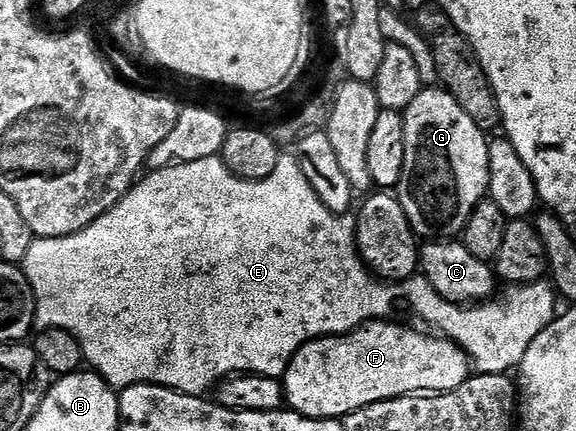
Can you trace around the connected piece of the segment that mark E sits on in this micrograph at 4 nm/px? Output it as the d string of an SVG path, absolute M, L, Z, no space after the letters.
M293 153L282 154L281 160L275 165L275 173L271 173L271 177L266 179L241 179L229 172L229 166L220 157L177 163L174 167L149 171L144 177L138 178L133 188L110 211L103 213L103 217L99 217L91 225L87 225L87 229L67 237L34 238L31 249L27 249L23 270L37 302L36 326L41 329L46 327L67 329L67 333L71 333L81 342L85 363L115 389L124 389L140 383L154 383L184 395L202 397L208 396L219 381L228 379L234 373L281 379L291 357L305 343L312 339L321 339L324 335L347 335L356 327L362 327L363 324L371 323L375 319L392 320L400 316L397 315L400 311L414 311L423 322L433 326L430 328L436 334L458 343L468 355L470 364L480 374L503 375L512 372L521 364L523 353L531 349L531 341L535 341L535 337L539 337L539 333L547 329L547 325L553 322L559 311L558 296L552 286L545 281L510 286L509 292L505 296L502 294L496 301L462 305L448 303L443 297L439 297L439 293L431 289L431 285L424 277L405 279L402 283L378 279L357 254L357 225L354 216L331 213L331 209L327 209L323 201L315 197L315 189L311 189L311 181L303 177L303 169L299 169L299 161Z

